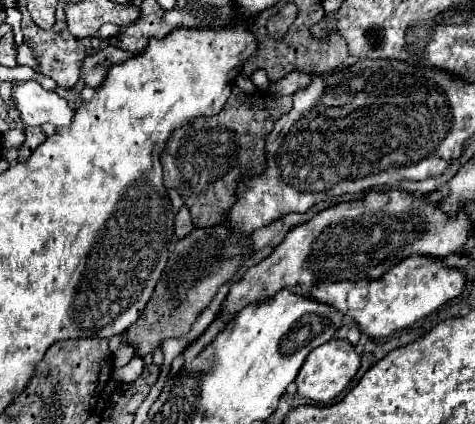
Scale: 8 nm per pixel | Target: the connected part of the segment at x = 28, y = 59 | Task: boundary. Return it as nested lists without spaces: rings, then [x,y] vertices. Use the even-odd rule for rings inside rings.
[[[23,42],[17,48],[17,63],[19,65],[29,66],[35,72],[39,72],[39,62],[37,62],[37,58],[35,58],[35,54],[33,54],[33,50],[31,50],[31,46],[27,42]]]

